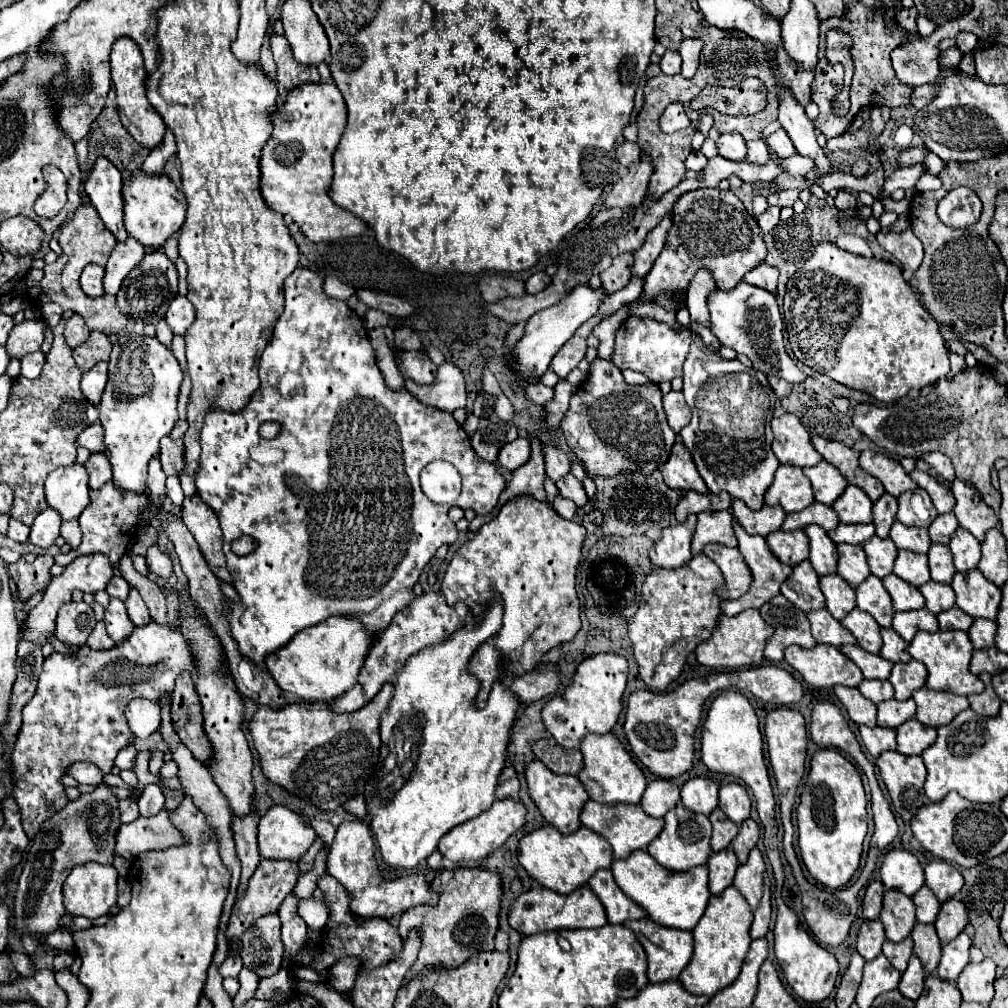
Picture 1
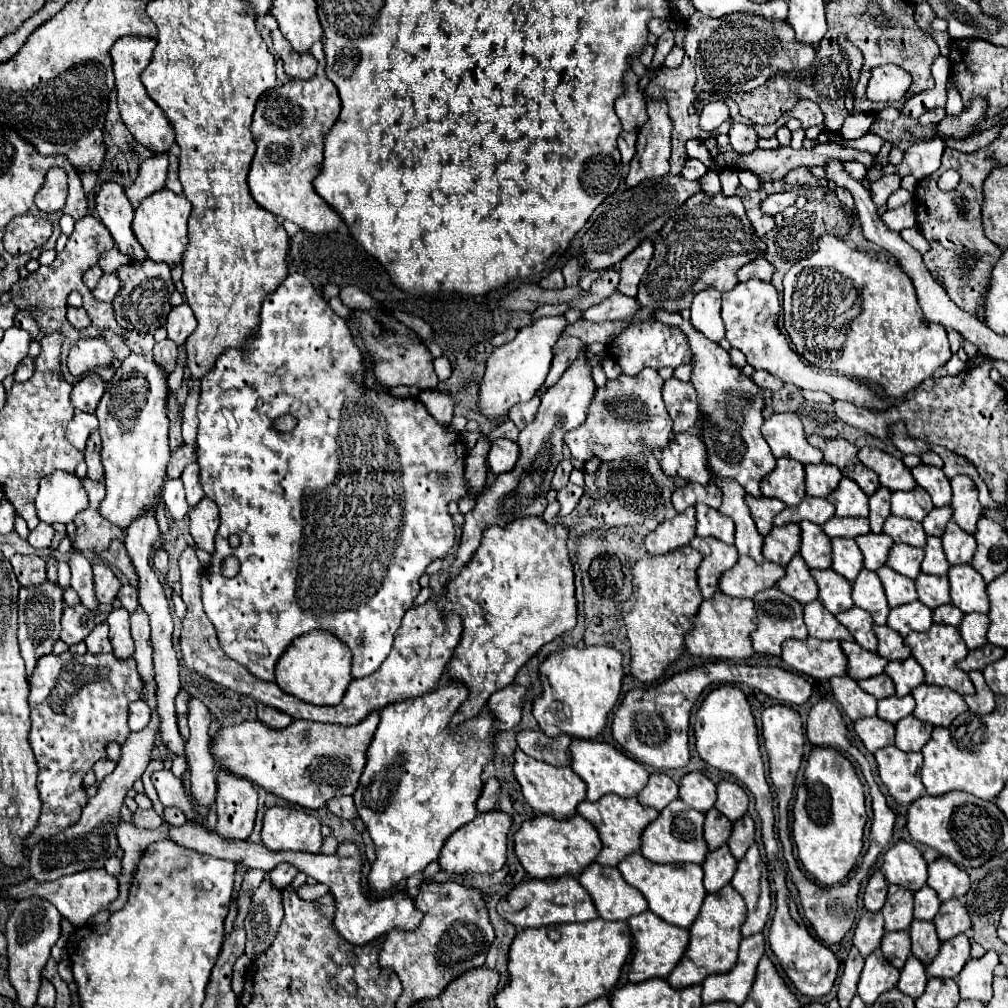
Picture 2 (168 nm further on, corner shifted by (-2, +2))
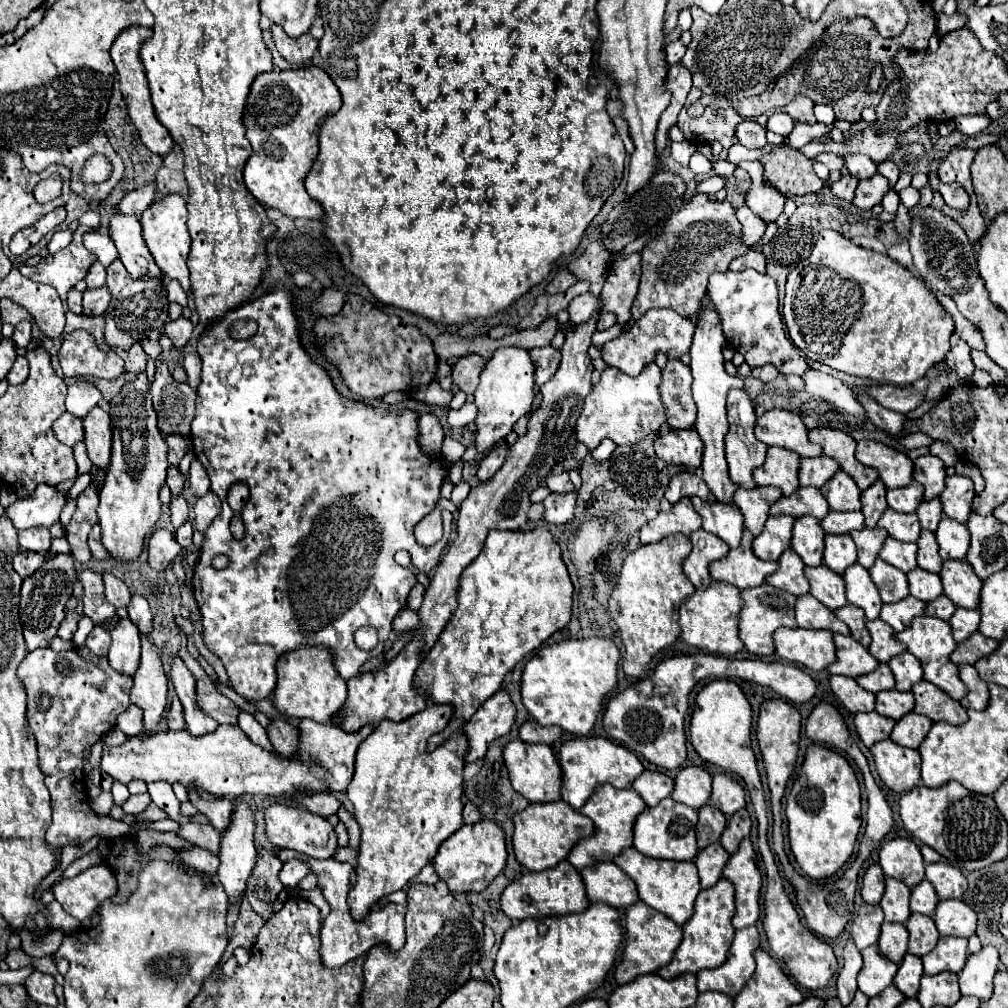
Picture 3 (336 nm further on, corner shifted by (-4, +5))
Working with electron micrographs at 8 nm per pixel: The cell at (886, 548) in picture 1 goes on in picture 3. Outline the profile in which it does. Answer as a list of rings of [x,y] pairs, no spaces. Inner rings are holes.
[[[862,529],[862,531],[852,531],[850,533],[856,547],[858,547],[858,563],[866,569],[870,569],[888,537],[884,529]]]

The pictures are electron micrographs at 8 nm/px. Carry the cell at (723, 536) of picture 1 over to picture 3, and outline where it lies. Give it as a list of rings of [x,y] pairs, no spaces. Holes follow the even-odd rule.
[[[692,497],[694,509],[702,517],[702,529],[708,533],[718,535],[722,541],[730,545],[730,549],[740,545],[744,523],[742,523],[742,513],[738,507],[724,505],[724,503],[708,503],[702,501],[700,497]]]

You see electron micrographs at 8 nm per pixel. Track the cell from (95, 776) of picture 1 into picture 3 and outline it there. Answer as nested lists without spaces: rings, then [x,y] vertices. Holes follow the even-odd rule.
[[[302,719],[300,725],[300,741],[298,741],[298,751],[292,757],[284,757],[274,751],[266,751],[260,745],[252,743],[246,733],[238,725],[218,725],[214,733],[202,735],[202,737],[192,737],[188,735],[186,729],[182,731],[158,731],[154,735],[148,735],[144,739],[130,737],[124,745],[120,747],[110,747],[102,755],[102,771],[106,771],[110,777],[116,781],[128,785],[132,779],[142,779],[146,783],[150,781],[180,781],[182,785],[190,787],[196,783],[198,787],[214,793],[214,795],[224,795],[224,797],[240,797],[244,793],[262,793],[262,795],[274,795],[274,797],[294,797],[296,793],[300,795],[310,795],[310,793],[322,793],[322,791],[346,791],[354,777],[354,757],[360,747],[360,743],[374,731],[372,725],[364,725],[360,731],[348,735],[344,729],[332,723],[316,723],[310,719]]]

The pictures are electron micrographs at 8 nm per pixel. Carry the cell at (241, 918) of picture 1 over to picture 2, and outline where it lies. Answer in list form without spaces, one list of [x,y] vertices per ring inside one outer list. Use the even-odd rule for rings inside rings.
[[[278,864],[278,866],[276,866],[272,872],[268,872],[268,874],[270,874],[270,878],[272,878],[274,888],[282,890],[282,888],[290,886],[290,882],[292,882],[294,876],[298,874],[298,870],[294,870],[294,866],[290,866],[290,864]]]

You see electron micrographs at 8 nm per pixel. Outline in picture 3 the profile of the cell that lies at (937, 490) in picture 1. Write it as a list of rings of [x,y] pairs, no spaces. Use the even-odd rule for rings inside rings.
[[[924,455],[914,461],[914,479],[924,485],[924,499],[936,499],[946,487],[946,467],[934,455]]]

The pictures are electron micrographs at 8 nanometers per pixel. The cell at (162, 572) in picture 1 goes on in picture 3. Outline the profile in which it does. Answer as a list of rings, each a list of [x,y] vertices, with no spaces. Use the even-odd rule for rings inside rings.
[[[156,529],[148,541],[148,563],[156,571],[164,571],[174,557],[182,553],[182,547],[176,543],[174,535],[166,529]]]

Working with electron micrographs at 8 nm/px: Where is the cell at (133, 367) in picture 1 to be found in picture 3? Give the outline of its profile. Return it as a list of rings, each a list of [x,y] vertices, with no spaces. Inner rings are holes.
[[[142,371],[134,381],[122,385],[120,393],[108,403],[112,423],[112,455],[106,479],[100,489],[98,517],[102,543],[116,559],[136,559],[142,553],[142,541],[160,519],[160,489],[166,483],[168,445],[158,429],[158,415],[152,407],[150,381]]]

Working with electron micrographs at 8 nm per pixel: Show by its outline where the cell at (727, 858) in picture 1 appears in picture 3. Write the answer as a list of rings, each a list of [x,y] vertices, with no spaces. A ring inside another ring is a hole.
[[[712,843],[696,855],[694,863],[698,867],[700,883],[704,889],[714,887],[718,883],[718,879],[722,877],[722,869],[726,867],[728,859],[730,859],[730,855],[726,853],[726,849],[720,843]]]

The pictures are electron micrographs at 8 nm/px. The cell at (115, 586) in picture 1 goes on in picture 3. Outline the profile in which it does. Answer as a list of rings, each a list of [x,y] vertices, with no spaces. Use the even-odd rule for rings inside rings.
[[[134,593],[128,605],[128,617],[136,623],[140,633],[150,633],[152,631],[152,611],[144,595]]]

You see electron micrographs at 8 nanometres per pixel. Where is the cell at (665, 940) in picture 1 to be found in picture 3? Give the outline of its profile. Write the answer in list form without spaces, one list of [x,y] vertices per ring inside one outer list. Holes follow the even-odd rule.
[[[636,901],[632,907],[626,909],[626,935],[628,937],[626,937],[624,959],[614,971],[614,977],[620,985],[644,973],[656,973],[660,967],[668,965],[682,941],[682,927],[676,925],[666,915],[662,915],[660,911],[654,911],[652,907],[648,907],[646,903]]]

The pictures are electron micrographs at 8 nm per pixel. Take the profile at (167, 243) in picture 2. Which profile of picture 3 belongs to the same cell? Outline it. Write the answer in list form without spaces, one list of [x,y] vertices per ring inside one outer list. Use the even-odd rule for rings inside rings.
[[[164,195],[162,199],[154,201],[140,217],[142,237],[150,249],[156,265],[160,267],[160,271],[170,279],[180,281],[180,285],[186,291],[190,291],[188,267],[186,267],[186,259],[188,259],[188,251],[190,251],[190,233],[188,233],[186,221],[188,221],[186,199],[180,195]]]

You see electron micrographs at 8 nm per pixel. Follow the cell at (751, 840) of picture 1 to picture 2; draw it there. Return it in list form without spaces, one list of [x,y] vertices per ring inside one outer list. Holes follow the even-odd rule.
[[[744,814],[740,820],[734,822],[732,834],[728,838],[728,848],[730,848],[730,852],[734,854],[736,860],[740,860],[746,854],[748,846],[754,842],[754,830],[756,830],[754,822],[748,814]]]

